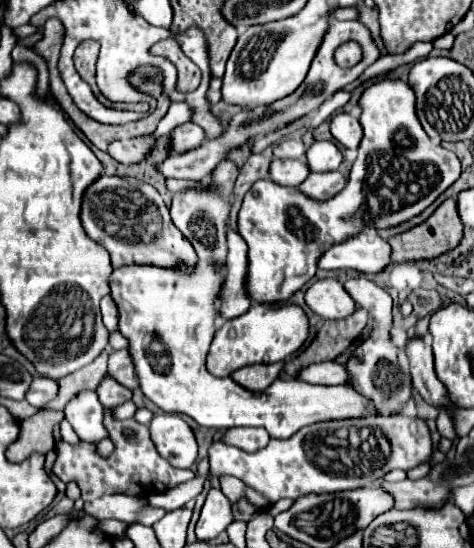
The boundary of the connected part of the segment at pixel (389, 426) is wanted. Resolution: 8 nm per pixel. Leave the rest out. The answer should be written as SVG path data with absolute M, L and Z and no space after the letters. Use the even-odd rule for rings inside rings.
M369 415L361 419L325 421L293 433L289 439L271 439L267 447L247 453L227 443L213 443L209 449L209 477L237 477L247 487L261 493L269 503L283 497L299 499L309 493L339 493L369 487L393 469L413 469L429 461L433 451L429 427L419 417ZM349 429L357 429L349 437ZM349 441L353 443L349 447Z

